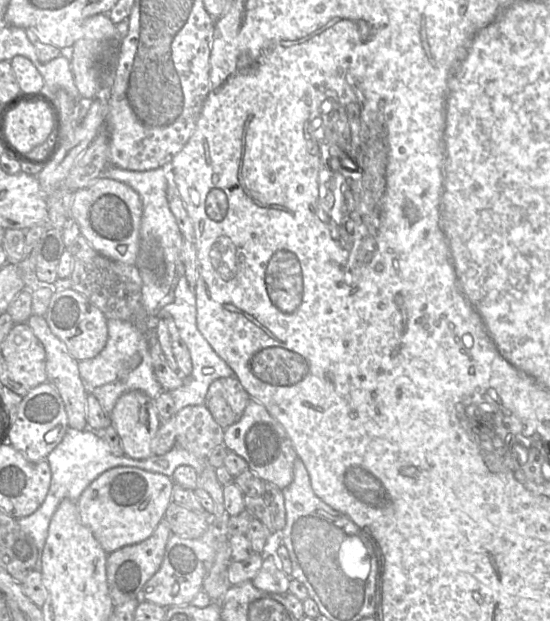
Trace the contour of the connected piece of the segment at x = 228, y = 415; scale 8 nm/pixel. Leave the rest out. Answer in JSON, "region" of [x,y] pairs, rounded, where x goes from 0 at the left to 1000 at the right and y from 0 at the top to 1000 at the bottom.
{"region":[[[427,605],[407,607],[382,618],[371,652],[398,686],[411,691],[438,673],[455,643]]]}

